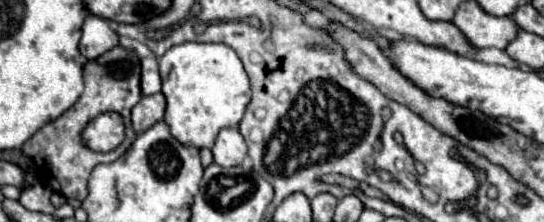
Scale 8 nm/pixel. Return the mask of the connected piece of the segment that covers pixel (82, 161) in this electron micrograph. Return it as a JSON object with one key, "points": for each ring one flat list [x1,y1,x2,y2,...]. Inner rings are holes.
{"points":[[116,45,110,51,96,57,94,61,88,61,84,65,84,91,80,95,80,99,74,103,74,107,70,107,54,123,48,123,46,127,42,127,34,137,30,137,22,145,22,153,34,161,36,177,40,179,40,183,48,185,52,191,58,191,68,199,74,197,74,199,84,201,88,195,86,183,88,183,92,169,100,163,112,163,134,143,136,133,130,125,130,109,138,103,140,97,142,97,142,91,140,91,140,57,134,51,130,51,122,45],[106,111,124,113,126,139,114,151,96,153,96,151,90,151,82,145,80,133,84,131,84,127,90,119,94,119,96,115,106,113]]}

